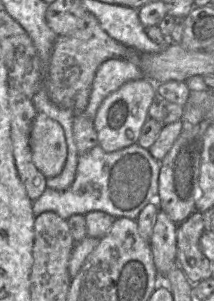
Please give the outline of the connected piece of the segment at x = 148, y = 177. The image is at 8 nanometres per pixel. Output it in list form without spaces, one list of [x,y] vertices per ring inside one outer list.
[[[137,143],[110,153],[97,145],[78,156],[71,186],[64,191],[46,187],[42,195],[32,202],[32,213],[36,217],[43,212],[52,211],[67,220],[75,214],[103,211],[114,218],[137,220],[142,209],[157,199],[159,172],[160,162],[152,157],[148,149]]]

